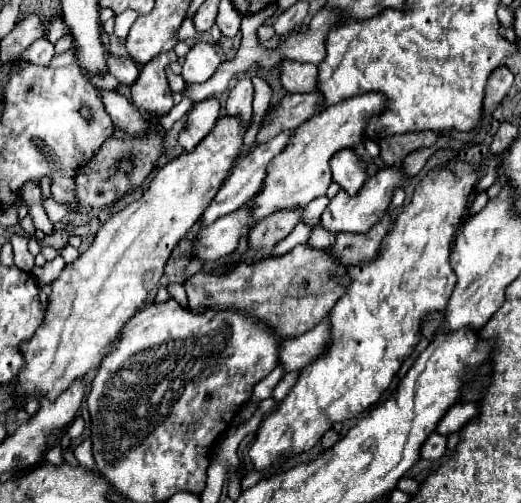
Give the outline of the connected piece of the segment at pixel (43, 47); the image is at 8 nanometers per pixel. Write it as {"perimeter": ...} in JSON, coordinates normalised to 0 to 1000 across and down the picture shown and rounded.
{"perimeter":[[[75,76],[67,80],[44,107],[40,119],[56,119],[63,127],[79,127],[79,131],[94,131],[98,115],[102,115],[102,87],[90,76]]]}

